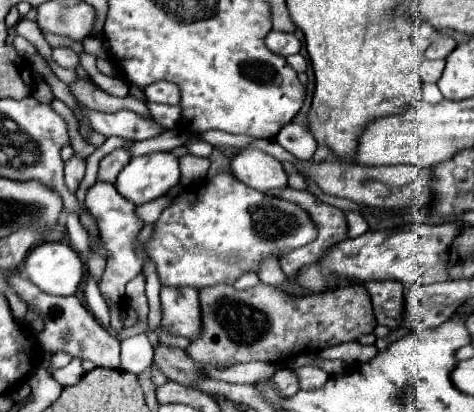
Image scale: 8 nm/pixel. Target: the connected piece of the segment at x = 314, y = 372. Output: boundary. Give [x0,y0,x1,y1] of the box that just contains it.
[297,366,329,390]

